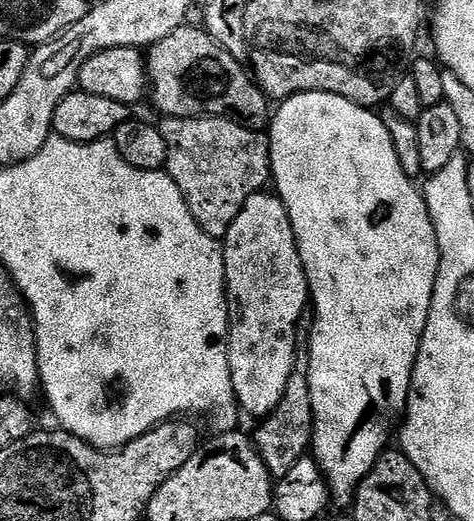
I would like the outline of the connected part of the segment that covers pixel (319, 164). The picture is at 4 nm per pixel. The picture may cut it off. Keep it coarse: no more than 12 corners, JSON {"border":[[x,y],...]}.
{"border":[[374,109],[269,123],[313,457],[350,499],[407,409],[439,262]]}

